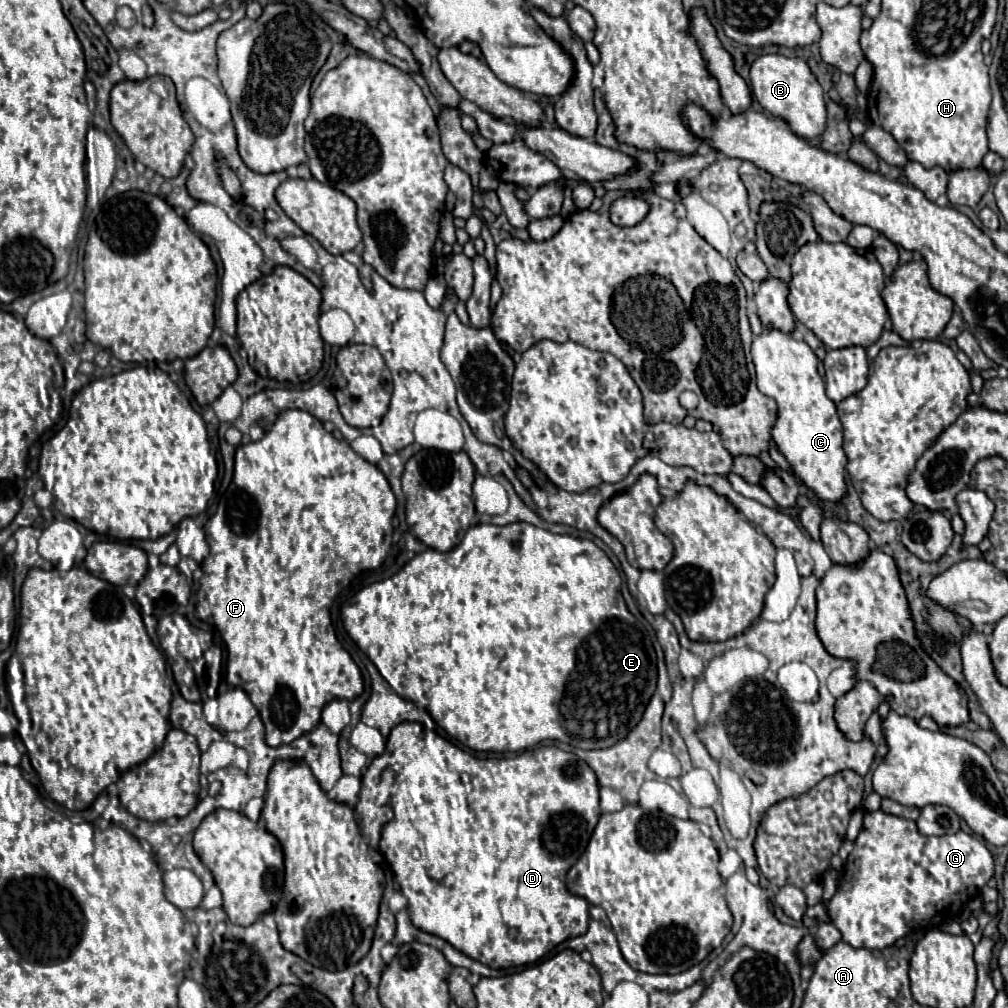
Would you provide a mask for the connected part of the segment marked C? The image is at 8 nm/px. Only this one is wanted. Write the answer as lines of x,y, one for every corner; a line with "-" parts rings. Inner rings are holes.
765,330
753,340
753,364
759,390
777,402
777,420
771,428
779,452
791,464
795,476
823,502
841,502
847,494
845,466
847,456
841,450
843,434
835,402
825,394
825,382
817,372
817,356
805,344
779,330

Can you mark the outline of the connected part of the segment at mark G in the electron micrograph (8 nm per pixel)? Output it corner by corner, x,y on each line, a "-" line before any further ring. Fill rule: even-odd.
877,810
877,812
867,812
867,814
865,814
863,830
861,830
861,834
857,836
855,848
853,848
853,852
849,854
847,860
849,860
849,862
845,864
845,872
843,872
841,886
839,886
837,894
829,900
827,914
829,914
829,918
833,920
833,924
839,928
839,932
843,934
843,942
851,944
853,948
867,948
867,950
883,950
883,948
887,948
887,946
893,946
895,940
905,938
907,934
911,934
911,932
917,930
917,928
927,928
927,926
937,926
937,924
941,926
943,922
953,920
953,918
959,914
959,910
971,900
971,896
977,896
979,890
981,890
981,888
991,880
991,876
995,874
995,862
993,862
991,852
989,852
987,846
985,846
981,840
977,840
975,836
965,834
965,832
945,834
945,836
923,836
923,834
919,834
915,822
905,820
905,818
899,818
899,816
885,814
885,812
881,812
881,810

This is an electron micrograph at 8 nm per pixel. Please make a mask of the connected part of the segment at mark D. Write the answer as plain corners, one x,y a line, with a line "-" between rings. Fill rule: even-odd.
401,722
391,730
385,752
371,760
367,772
361,778
361,794
355,806
355,818
365,838
369,838
369,834
375,832
371,830
373,822
379,822
381,826
379,852
387,858
403,896
409,900
411,922
419,930
447,940
453,948
457,948
469,958
483,962
489,968
513,968
533,964
563,940
585,934
589,926
589,902
581,896
569,894
569,890
565,888
565,874
583,854
599,816
601,810
599,810
597,778
593,770
575,754
563,752
557,746
535,746
531,750
517,754
515,758
475,758
457,748
455,744
451,744
449,740
443,740
433,730
427,730
425,726
421,730
419,722

